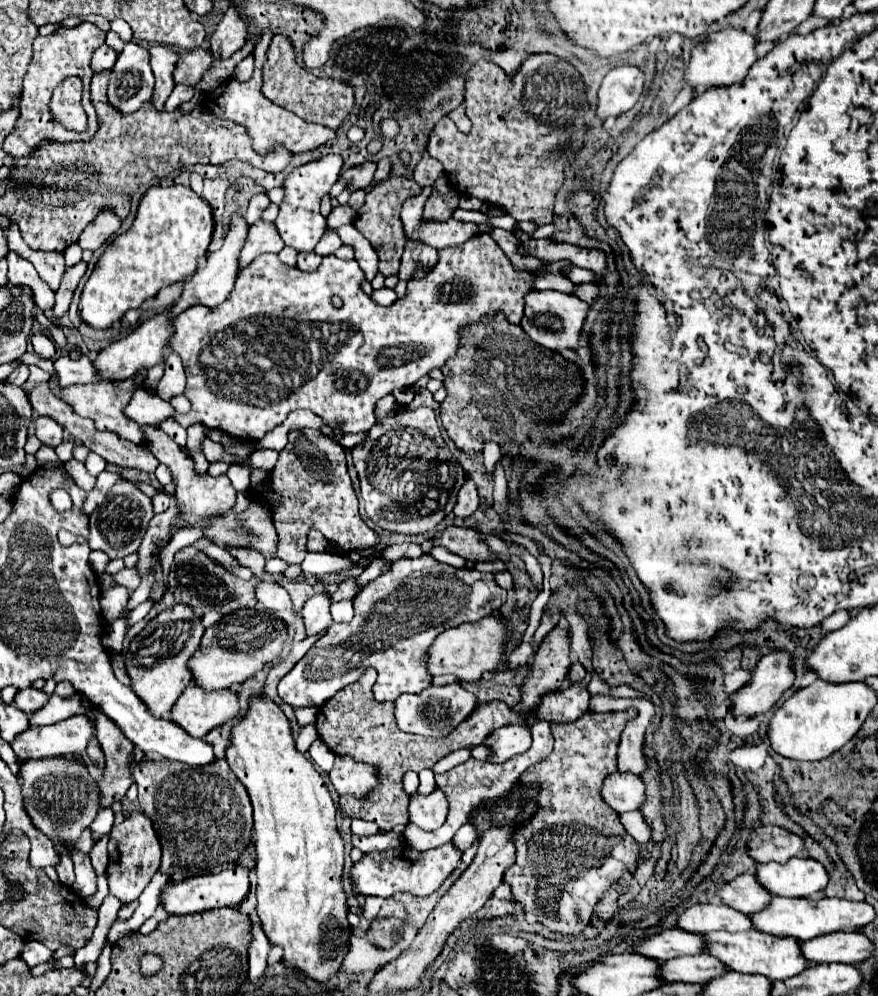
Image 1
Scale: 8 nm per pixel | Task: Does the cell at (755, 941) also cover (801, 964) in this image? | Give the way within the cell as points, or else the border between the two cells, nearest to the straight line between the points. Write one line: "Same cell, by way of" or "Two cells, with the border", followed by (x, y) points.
Same cell, by way of (779, 963)

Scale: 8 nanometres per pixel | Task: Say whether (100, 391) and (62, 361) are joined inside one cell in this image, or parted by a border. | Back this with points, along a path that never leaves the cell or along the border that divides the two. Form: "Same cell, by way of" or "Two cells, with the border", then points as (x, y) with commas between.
Two cells, with the border (57, 377), (59, 379), (59, 382), (64, 387), (76, 383), (93, 383), (96, 381), (100, 382), (101, 380), (103, 380)

